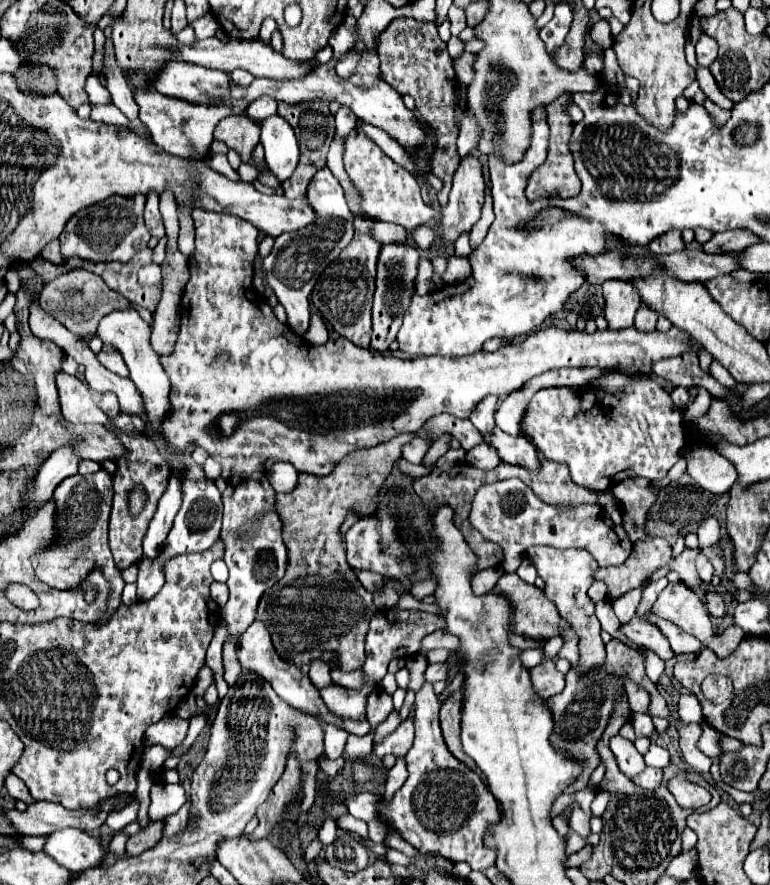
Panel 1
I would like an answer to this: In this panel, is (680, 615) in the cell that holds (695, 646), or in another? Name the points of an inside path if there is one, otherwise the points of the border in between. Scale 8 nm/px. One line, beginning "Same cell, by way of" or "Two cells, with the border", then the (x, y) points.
Two cells, with the border (652, 612), (657, 614), (657, 617), (674, 623), (685, 633), (696, 637), (704, 645), (704, 648)

